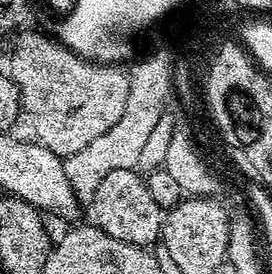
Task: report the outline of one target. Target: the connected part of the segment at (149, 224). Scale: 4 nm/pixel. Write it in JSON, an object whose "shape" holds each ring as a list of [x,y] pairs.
{"shape":[[[118,168],[109,172],[98,184],[98,192],[94,192],[94,200],[90,204],[91,221],[106,236],[114,236],[114,240],[129,242],[135,246],[151,247],[161,237],[164,228],[165,211],[150,196],[150,188],[143,173],[136,170]]]}

